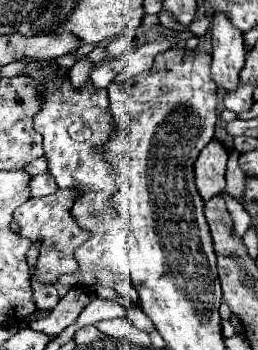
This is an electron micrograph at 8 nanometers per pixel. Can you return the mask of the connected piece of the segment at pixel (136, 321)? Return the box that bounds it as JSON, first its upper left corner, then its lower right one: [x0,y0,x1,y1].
[125,305,153,333]

